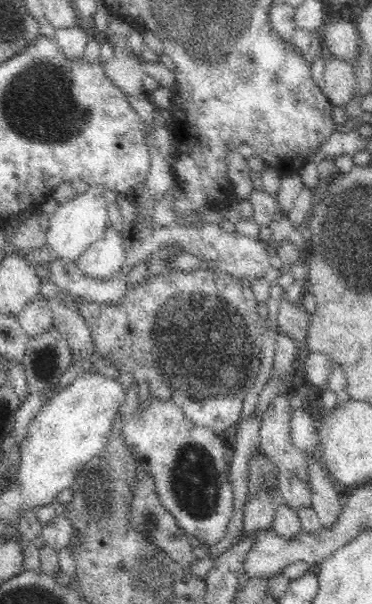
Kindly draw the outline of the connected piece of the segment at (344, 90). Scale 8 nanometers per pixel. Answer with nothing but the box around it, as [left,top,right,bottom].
[320,57,355,106]

